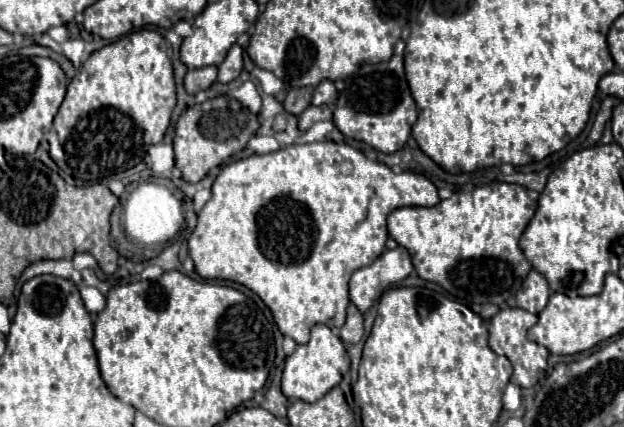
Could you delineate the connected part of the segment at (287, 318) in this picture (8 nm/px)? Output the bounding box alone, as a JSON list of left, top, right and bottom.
[188,140,440,344]

